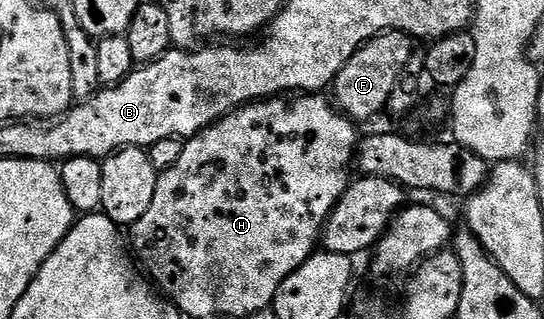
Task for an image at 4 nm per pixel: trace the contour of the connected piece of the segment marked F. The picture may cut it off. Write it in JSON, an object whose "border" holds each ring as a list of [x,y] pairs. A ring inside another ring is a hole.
{"border":[[[386,31],[382,35],[375,35],[364,46],[359,47],[350,57],[350,61],[336,75],[334,103],[343,114],[353,121],[372,119],[388,106],[391,90],[404,73],[404,67],[410,61],[414,50],[414,43],[409,36],[400,31]]]}

